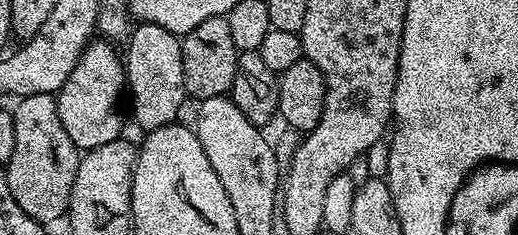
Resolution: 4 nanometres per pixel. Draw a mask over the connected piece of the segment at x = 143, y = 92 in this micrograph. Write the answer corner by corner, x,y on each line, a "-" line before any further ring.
144,21
132,28
126,42
125,89
131,93
131,113
143,131
172,124
185,102
183,87
183,43
176,34

